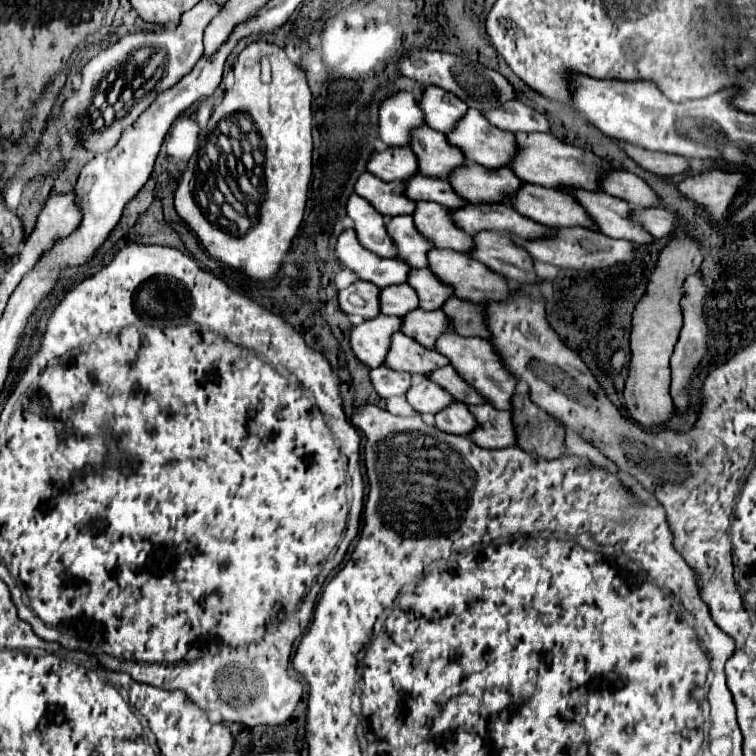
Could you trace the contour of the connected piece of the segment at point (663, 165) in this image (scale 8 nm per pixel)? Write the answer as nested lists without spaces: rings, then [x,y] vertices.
[[[624,143],[624,149],[628,157],[632,157],[640,167],[656,175],[674,177],[674,175],[684,175],[690,171],[690,163],[686,157],[670,155],[670,153],[656,153],[656,151],[648,151],[630,143]]]

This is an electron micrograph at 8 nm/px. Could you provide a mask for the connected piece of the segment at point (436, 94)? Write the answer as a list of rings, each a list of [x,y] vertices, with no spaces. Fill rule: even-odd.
[[[430,85],[424,91],[424,95],[420,99],[420,107],[426,115],[428,127],[432,127],[444,135],[452,133],[456,123],[468,111],[468,105],[462,99],[458,99],[454,93],[448,93],[434,85]]]

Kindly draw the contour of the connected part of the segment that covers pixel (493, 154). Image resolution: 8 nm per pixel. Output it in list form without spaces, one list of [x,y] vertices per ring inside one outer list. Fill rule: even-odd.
[[[474,109],[468,111],[466,119],[458,123],[458,131],[448,135],[448,139],[464,151],[466,159],[492,169],[510,165],[518,151],[514,133],[494,127],[480,111]]]

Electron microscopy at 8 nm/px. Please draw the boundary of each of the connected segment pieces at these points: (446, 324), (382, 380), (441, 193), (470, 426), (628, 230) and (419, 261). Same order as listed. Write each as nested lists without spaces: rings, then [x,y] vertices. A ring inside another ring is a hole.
[[[416,309],[404,317],[404,325],[402,325],[404,335],[410,335],[412,339],[416,339],[420,345],[428,349],[434,349],[438,337],[448,333],[450,329],[452,329],[450,317],[442,309],[438,311]]]
[[[384,365],[378,369],[372,369],[370,379],[372,379],[372,385],[378,391],[378,395],[384,399],[394,397],[394,395],[406,395],[406,391],[412,385],[410,373],[400,373],[390,367],[384,367]]]
[[[414,175],[414,179],[410,179],[406,183],[406,195],[410,195],[410,199],[414,199],[414,201],[440,203],[440,205],[448,207],[450,211],[462,209],[468,203],[464,197],[454,193],[452,185],[446,179],[430,179],[430,177],[422,177],[422,175]]]
[[[452,403],[452,407],[438,411],[436,425],[438,429],[446,433],[454,433],[454,435],[470,435],[478,427],[474,415],[462,403]]]
[[[574,191],[580,205],[590,213],[590,217],[598,223],[600,231],[614,239],[628,239],[638,245],[650,245],[656,241],[638,221],[632,219],[634,207],[622,199],[616,199],[604,191]]]
[[[410,215],[390,219],[388,231],[394,235],[394,243],[398,243],[400,259],[406,259],[414,269],[428,267],[428,253],[434,249],[434,243],[418,233]]]

